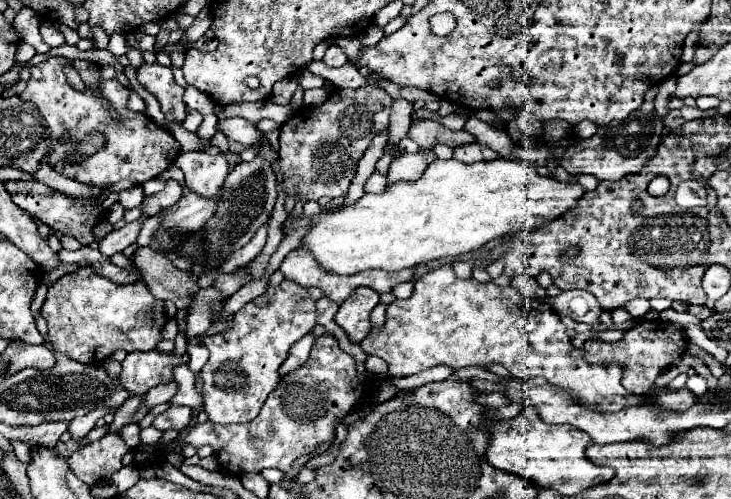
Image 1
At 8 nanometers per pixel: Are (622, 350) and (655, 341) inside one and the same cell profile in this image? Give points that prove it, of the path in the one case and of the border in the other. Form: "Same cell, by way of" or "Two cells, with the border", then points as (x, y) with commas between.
Same cell, by way of (647, 347)

